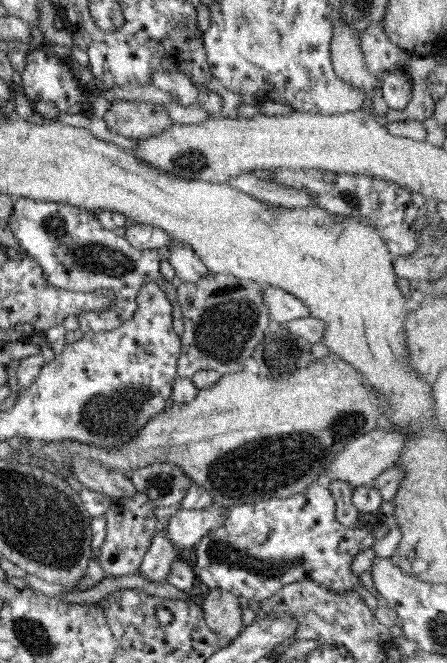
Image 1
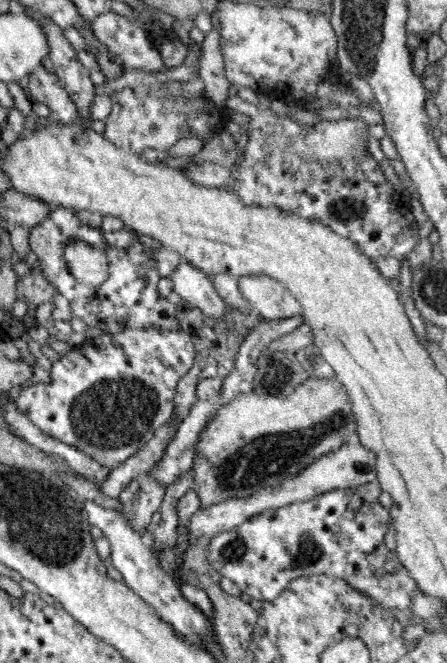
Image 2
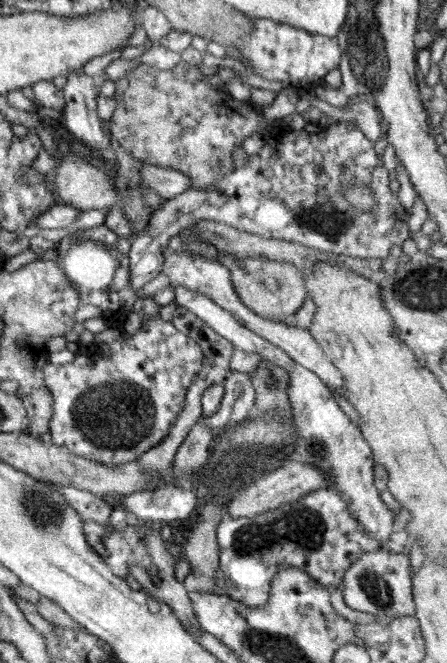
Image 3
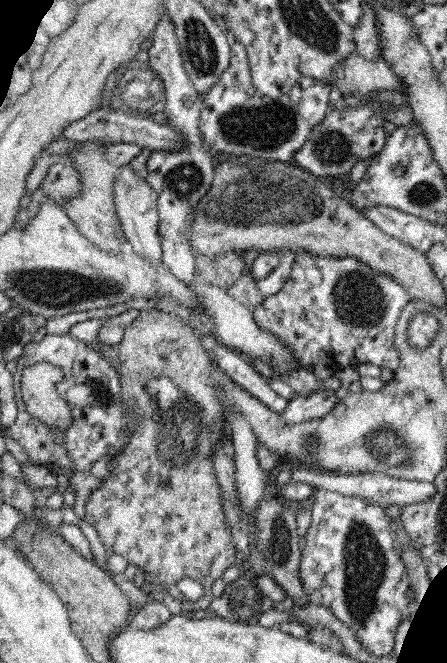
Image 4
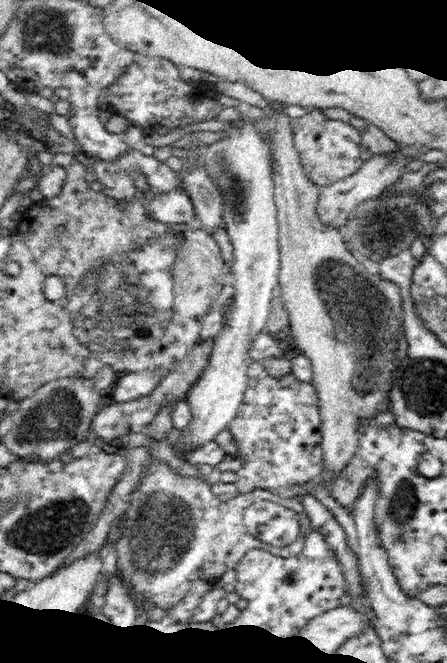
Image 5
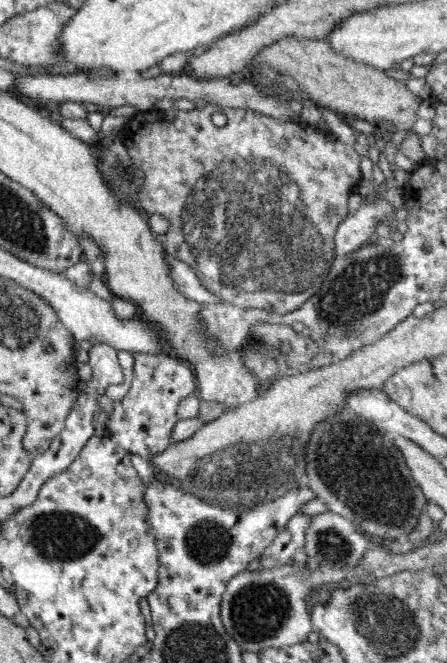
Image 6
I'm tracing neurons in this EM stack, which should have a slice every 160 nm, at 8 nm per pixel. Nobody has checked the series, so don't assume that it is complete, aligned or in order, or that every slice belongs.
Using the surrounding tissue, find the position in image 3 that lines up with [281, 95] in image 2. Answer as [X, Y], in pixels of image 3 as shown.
[281, 95]

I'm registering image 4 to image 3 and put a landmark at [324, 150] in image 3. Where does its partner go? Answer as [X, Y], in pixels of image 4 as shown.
[55, 452]

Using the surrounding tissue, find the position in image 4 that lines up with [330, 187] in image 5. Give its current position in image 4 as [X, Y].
[111, 191]

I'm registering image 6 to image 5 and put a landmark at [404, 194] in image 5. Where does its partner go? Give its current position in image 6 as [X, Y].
[391, 484]

